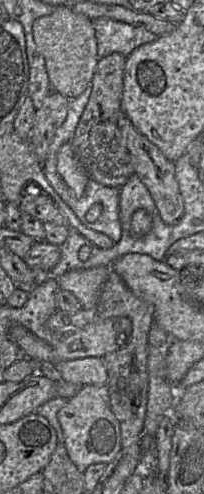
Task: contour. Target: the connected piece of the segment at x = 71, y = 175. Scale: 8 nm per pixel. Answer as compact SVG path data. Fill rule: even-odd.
M71 141L63 144L58 151L57 171L72 191L72 195L81 198L90 178L76 158Z

